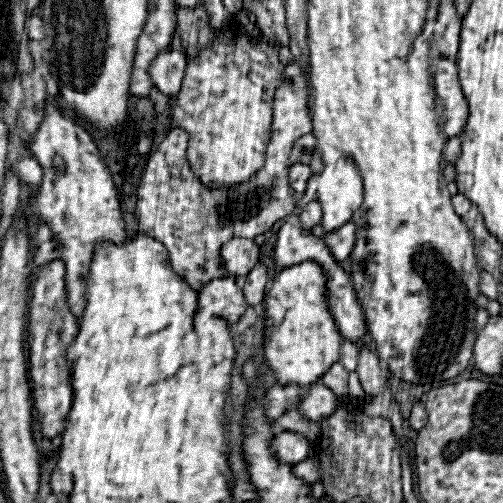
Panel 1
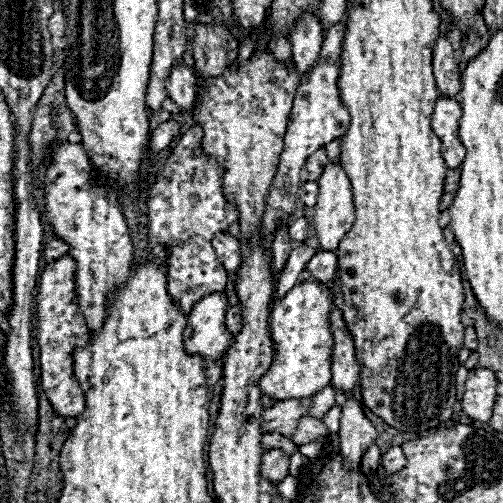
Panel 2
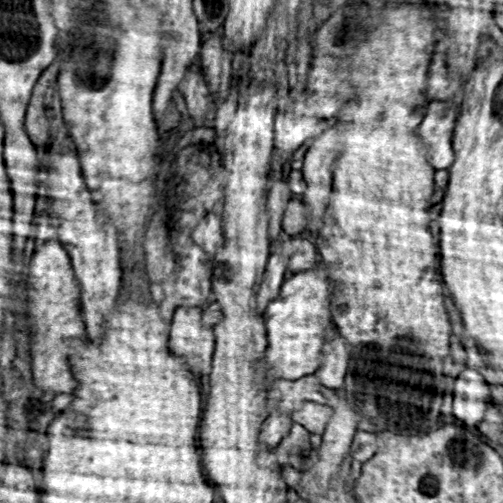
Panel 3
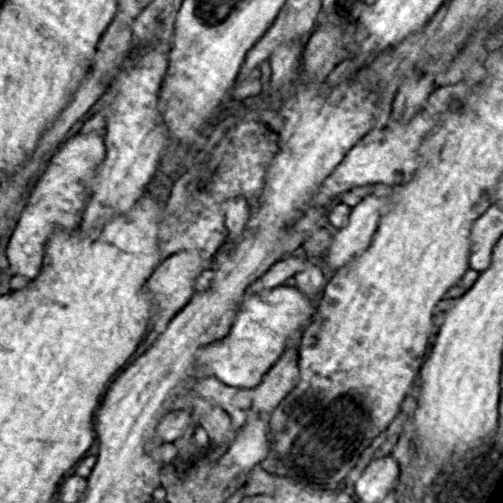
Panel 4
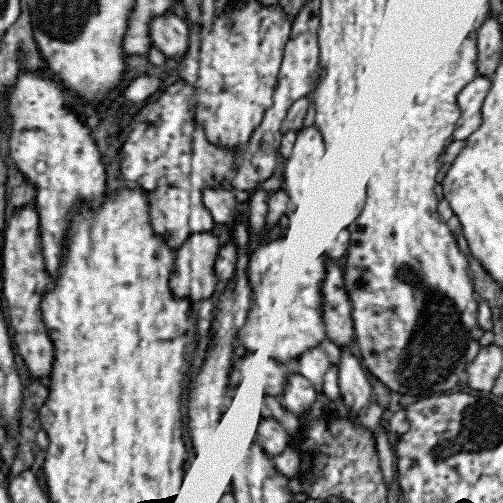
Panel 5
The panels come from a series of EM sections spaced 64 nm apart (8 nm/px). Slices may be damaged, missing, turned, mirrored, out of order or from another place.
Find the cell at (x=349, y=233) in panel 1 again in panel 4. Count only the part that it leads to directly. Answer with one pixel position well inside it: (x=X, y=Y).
(x=311, y=279)

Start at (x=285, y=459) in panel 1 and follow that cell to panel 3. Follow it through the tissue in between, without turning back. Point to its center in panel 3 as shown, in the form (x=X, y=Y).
(x=276, y=427)

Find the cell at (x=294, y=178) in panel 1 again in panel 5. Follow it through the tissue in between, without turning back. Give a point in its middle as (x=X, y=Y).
(x=288, y=140)

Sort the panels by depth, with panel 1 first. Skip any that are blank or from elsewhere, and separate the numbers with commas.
1, 5, 2, 4, 3

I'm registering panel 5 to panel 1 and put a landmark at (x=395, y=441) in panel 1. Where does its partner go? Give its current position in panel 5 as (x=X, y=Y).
(x=379, y=443)

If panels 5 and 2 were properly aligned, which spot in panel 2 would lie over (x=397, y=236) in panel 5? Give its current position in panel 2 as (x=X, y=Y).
(x=393, y=263)

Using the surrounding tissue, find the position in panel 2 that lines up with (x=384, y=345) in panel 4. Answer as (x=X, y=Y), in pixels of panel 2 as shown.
(x=416, y=279)

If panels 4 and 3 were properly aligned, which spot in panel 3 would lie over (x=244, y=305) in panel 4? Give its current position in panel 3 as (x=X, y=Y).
(x=265, y=314)

